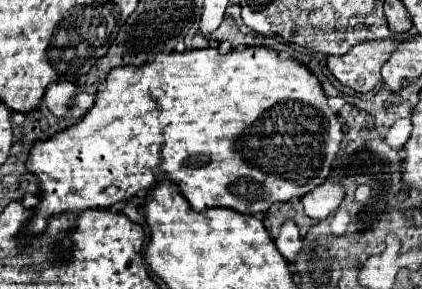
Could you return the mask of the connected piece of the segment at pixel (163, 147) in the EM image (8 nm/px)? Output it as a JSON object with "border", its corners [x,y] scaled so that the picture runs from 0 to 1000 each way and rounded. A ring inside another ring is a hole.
{"border":[[[585,163],[581,176],[552,170],[533,190],[524,190],[514,170],[457,170],[457,176],[438,176],[438,183],[415,183],[415,176],[410,183],[377,183],[363,218],[348,218],[334,232],[296,225],[296,232],[263,239],[254,273],[244,280],[239,308],[230,315],[225,363],[201,391],[201,405],[192,419],[130,460],[126,474],[116,474],[107,488],[78,495],[78,516],[69,529],[69,550],[64,550],[64,585],[92,619],[92,640],[97,640],[92,647],[92,702],[88,702],[88,716],[78,716],[73,758],[50,785],[40,834],[50,834],[50,848],[69,848],[73,827],[97,820],[116,779],[116,758],[130,744],[145,744],[145,737],[182,744],[201,723],[254,723],[282,696],[296,696],[296,682],[353,668],[363,654],[363,640],[372,640],[382,619],[419,633],[419,647],[429,654],[429,668],[438,675],[438,689],[453,702],[453,716],[462,730],[486,730],[495,716],[543,716],[552,730],[590,737],[590,744],[628,737],[652,696],[675,702],[675,696],[690,696],[699,682],[718,682],[737,654],[756,647],[789,578],[789,550],[803,529],[808,488],[813,488],[813,446],[808,446],[803,405],[780,377],[775,329],[765,322],[756,273],[723,225],[709,225],[699,204],[666,211],[656,197],[656,176],[633,170],[633,163]]]}

